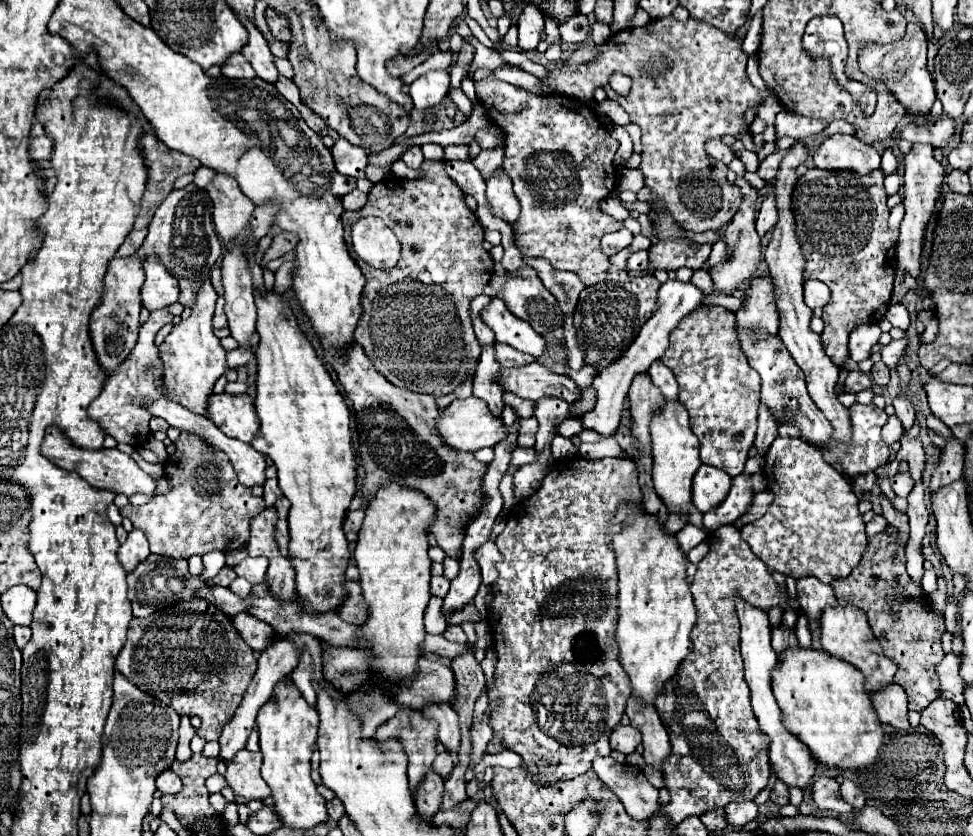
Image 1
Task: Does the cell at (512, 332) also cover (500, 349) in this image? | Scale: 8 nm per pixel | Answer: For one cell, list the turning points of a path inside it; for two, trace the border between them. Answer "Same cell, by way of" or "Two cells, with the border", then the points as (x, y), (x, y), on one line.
Two cells, with the border (496, 342), (509, 344), (509, 346), (512, 346), (513, 348), (520, 350), (521, 352), (531, 354), (531, 356), (534, 356), (536, 359)

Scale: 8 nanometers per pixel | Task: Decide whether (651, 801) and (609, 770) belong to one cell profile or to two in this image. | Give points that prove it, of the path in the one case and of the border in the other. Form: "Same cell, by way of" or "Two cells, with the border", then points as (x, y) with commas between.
Same cell, by way of (622, 779)

